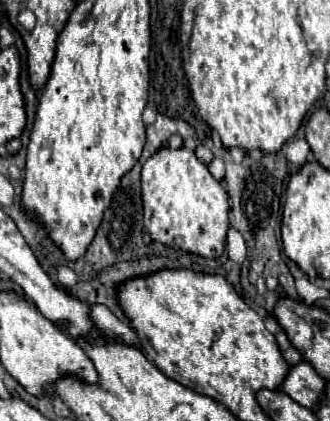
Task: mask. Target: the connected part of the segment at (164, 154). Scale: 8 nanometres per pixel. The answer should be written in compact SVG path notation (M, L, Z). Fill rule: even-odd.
M162 146L142 166L142 202L146 232L172 248L182 248L206 258L218 258L224 252L228 232L228 192L220 180L214 180L208 166L194 150L172 150Z

